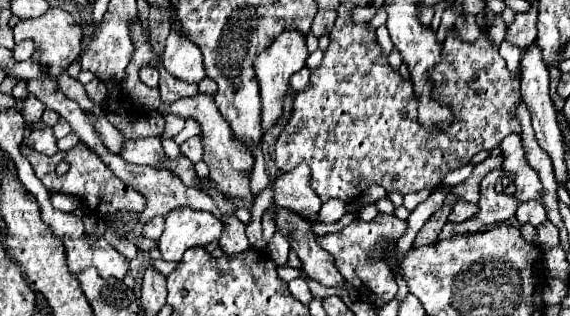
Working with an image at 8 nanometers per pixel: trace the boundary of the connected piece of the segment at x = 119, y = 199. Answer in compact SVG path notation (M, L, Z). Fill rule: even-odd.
M21 145L21 153L29 159L29 163L33 165L33 171L35 175L43 181L43 185L49 189L49 191L55 191L55 193L67 193L67 195L73 195L81 201L81 205L91 213L91 215L97 215L97 217L109 217L117 211L137 211L141 213L145 209L145 197L135 191L133 187L125 185L123 181L119 181L119 177L115 177L111 173L111 169L107 169L103 165L103 161L99 161L99 157L95 157L95 153L83 149L83 145L75 145L71 151L59 151L57 155L53 157L47 157L43 153L37 153L35 149L29 149L25 145ZM61 161L67 161L69 163L69 171L59 177L55 173L55 167L57 163Z

